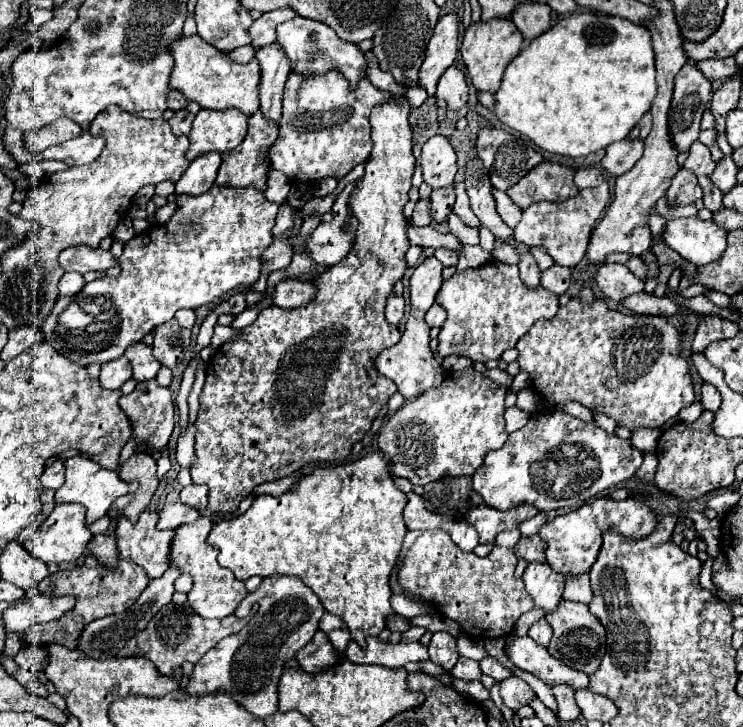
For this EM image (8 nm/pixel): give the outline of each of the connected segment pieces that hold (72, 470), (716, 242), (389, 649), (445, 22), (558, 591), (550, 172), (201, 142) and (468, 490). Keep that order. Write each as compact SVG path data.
M74 456L74 458L68 458L64 464L66 464L66 482L56 494L56 504L72 504L72 502L82 504L86 508L86 524L92 524L94 520L104 516L116 498L126 496L136 490L136 482L120 480L118 472L104 470L90 458Z
M698 216L670 220L664 230L666 244L696 266L716 262L726 250L726 236L724 228L712 220L698 220Z
M374 636L370 638L366 648L360 648L354 640L350 640L344 654L354 664L380 664L388 668L402 668L406 662L428 660L428 650L420 642L390 644Z
M450 12L442 16L434 28L434 36L426 48L426 60L420 66L418 84L426 88L430 96L436 92L436 84L442 72L454 64L458 54L458 14Z
M530 562L522 576L524 588L528 596L534 602L534 608L548 612L554 612L562 600L564 594L564 576L554 572L546 562Z
M542 162L536 168L532 168L522 180L510 186L506 194L520 210L526 210L530 204L538 200L562 202L578 194L578 188L574 186L572 178L574 178L572 168L554 162Z
M202 108L196 114L196 120L188 134L190 138L188 160L212 150L224 152L236 148L246 136L246 126L248 116L236 108L228 110Z
M444 476L424 486L422 500L430 512L462 520L470 508L482 504L482 496L472 488L472 478Z

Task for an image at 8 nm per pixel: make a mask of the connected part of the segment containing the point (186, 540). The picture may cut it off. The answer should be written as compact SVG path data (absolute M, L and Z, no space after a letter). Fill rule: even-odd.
M200 516L196 522L182 524L174 532L172 546L170 546L170 562L180 570L180 574L190 574L194 584L188 592L188 604L190 608L202 616L202 618L226 618L236 612L240 602L248 596L248 590L242 580L238 580L232 572L226 568L220 568L216 562L216 548L212 548L206 538L212 530L212 520L206 516Z

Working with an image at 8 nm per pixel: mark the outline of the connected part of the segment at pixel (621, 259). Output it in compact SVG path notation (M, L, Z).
M616 252L616 254L608 256L608 262L618 262L618 264L628 266L630 272L632 272L636 278L640 278L640 280L646 280L646 278L648 278L648 266L646 266L646 262L644 262L640 256Z

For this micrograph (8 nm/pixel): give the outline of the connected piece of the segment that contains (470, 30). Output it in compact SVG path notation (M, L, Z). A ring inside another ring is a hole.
M490 20L490 22L470 24L464 32L460 54L468 68L468 74L472 76L472 86L478 92L496 94L500 88L500 80L506 72L506 66L518 56L522 46L524 46L524 38L520 36L518 28L510 20Z

